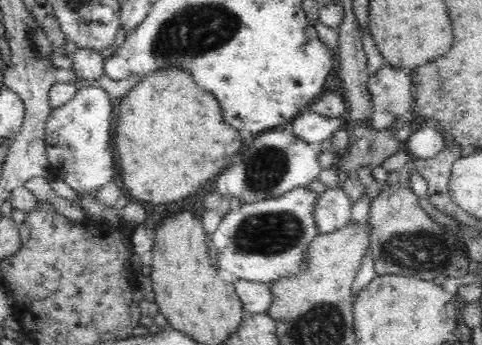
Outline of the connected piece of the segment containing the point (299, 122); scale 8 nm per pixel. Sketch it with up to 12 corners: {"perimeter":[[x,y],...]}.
{"perimeter":[[306,110],[288,129],[318,147],[346,125]]}

